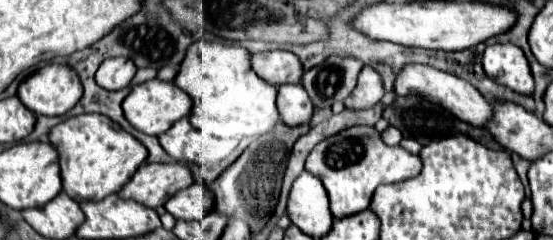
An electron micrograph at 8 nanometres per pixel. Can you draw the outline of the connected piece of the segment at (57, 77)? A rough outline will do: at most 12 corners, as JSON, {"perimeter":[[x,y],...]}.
{"perimeter":[[45,65],[17,97],[37,115],[59,117],[83,95],[69,65]]}

